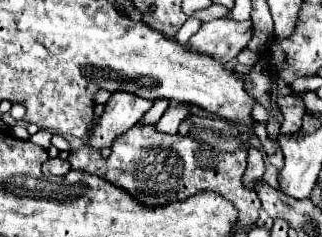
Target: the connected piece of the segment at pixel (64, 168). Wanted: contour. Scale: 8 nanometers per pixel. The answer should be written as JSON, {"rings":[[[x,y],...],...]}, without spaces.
{"rings":[[[58,157],[56,159],[48,159],[42,165],[42,173],[50,173],[50,175],[66,175],[68,171],[70,171],[70,163],[68,161],[60,161]]]}

